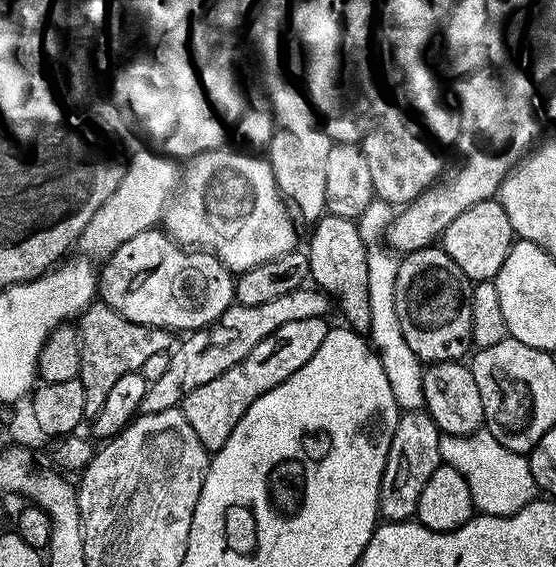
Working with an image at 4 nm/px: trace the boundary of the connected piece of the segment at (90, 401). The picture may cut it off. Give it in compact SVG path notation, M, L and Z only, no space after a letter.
M96 300L79 315L77 329L81 336L81 372L78 379L81 388L85 388L85 419L94 420L105 404L105 396L121 380L121 376L134 374L157 352L168 352L176 345L177 338L172 331L153 328L145 324L133 324L125 320L113 308L103 301Z

